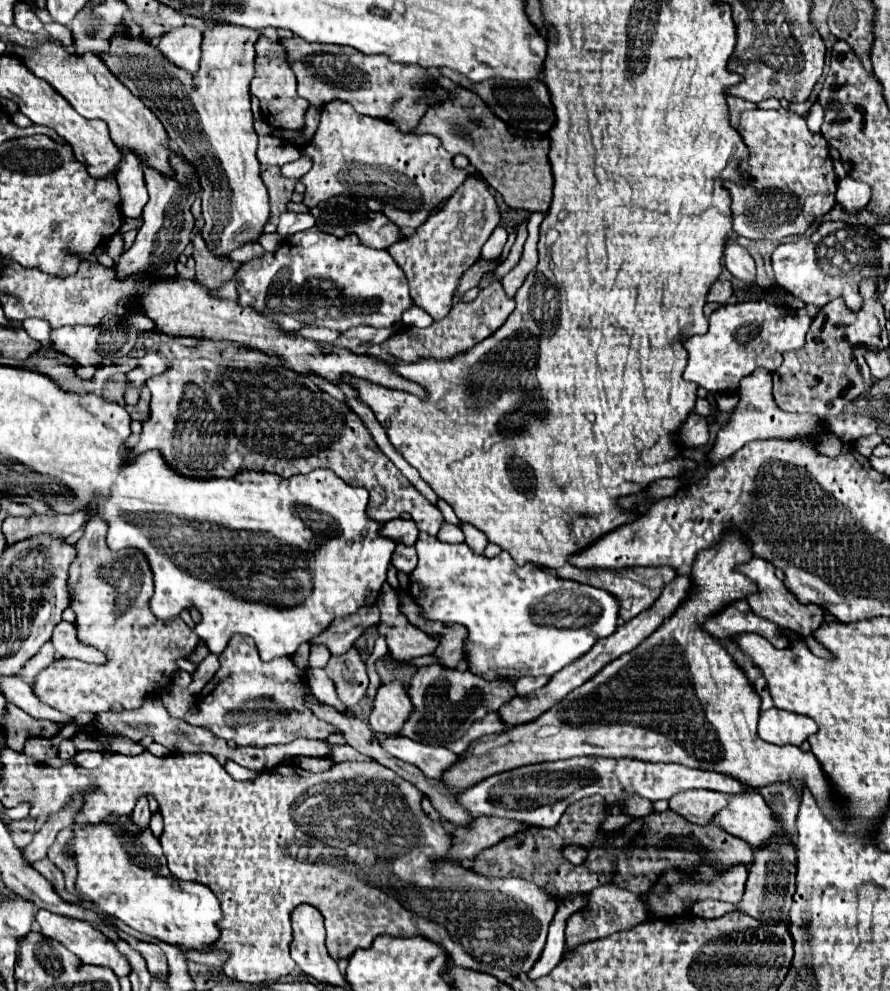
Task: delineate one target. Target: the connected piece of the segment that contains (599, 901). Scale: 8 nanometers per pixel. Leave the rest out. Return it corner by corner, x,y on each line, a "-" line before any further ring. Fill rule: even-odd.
592,891
588,895
588,905
582,911
574,913
566,923
566,947
574,949
580,943
602,939
616,931
628,931
630,927
644,923
648,919
646,911
648,909
640,901
640,897
628,891

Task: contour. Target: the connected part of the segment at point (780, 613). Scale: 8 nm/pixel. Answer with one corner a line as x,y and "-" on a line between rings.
752,557
748,563
738,565
736,569
742,571
742,573
746,573
746,575
756,583
756,587
758,587
756,593
752,593
752,595
746,597
746,603
750,603
750,607
752,607
752,611
754,611
756,615
760,615
760,617
764,617
764,619
776,623
776,625
782,627
782,629
788,629
790,633
802,635
814,655
828,657
828,651
826,651
820,643
816,643
814,637
810,637
812,631
816,631
816,629
820,627
820,623
824,621
824,611
822,611
818,605
804,605
804,603
800,603
800,601
796,599
796,595
792,595
792,591
776,577
774,565
772,565
770,561
766,561
766,559

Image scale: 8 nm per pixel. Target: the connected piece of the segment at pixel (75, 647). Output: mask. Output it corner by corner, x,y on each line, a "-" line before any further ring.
60,621
58,627
54,627
52,631
52,639
50,643
54,647
58,647
58,657
76,657
76,659
82,659
82,661
94,661
94,663
102,663
104,657
92,649
92,647
86,647
86,645
78,645
78,639
76,639
76,629
72,623
68,621

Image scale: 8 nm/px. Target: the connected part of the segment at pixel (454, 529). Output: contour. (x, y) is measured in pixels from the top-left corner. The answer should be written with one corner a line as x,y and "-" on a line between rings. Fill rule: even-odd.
444,522
437,534
438,539
452,544
464,542
465,537
462,530
459,527
452,525
453,524

